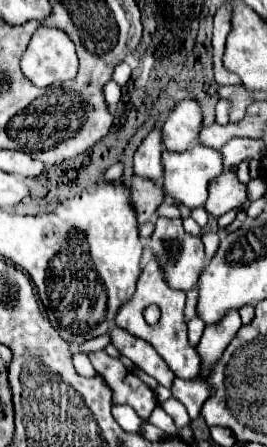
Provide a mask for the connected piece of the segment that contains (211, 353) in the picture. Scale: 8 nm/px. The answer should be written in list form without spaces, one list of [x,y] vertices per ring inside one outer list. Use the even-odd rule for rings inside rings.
[[[231,310],[231,314],[223,318],[223,322],[215,322],[215,326],[207,326],[201,342],[197,344],[197,350],[205,360],[203,364],[209,366],[215,358],[219,358],[219,354],[223,354],[225,346],[233,340],[239,328],[241,328],[241,318],[237,310]]]

